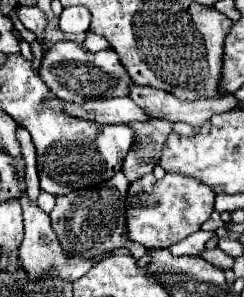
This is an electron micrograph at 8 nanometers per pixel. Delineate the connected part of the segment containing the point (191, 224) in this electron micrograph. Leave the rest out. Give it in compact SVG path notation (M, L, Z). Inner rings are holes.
M166 173L162 179L146 175L128 187L126 195L126 235L136 243L158 249L170 247L196 233L214 211L214 191L204 183L178 173Z

